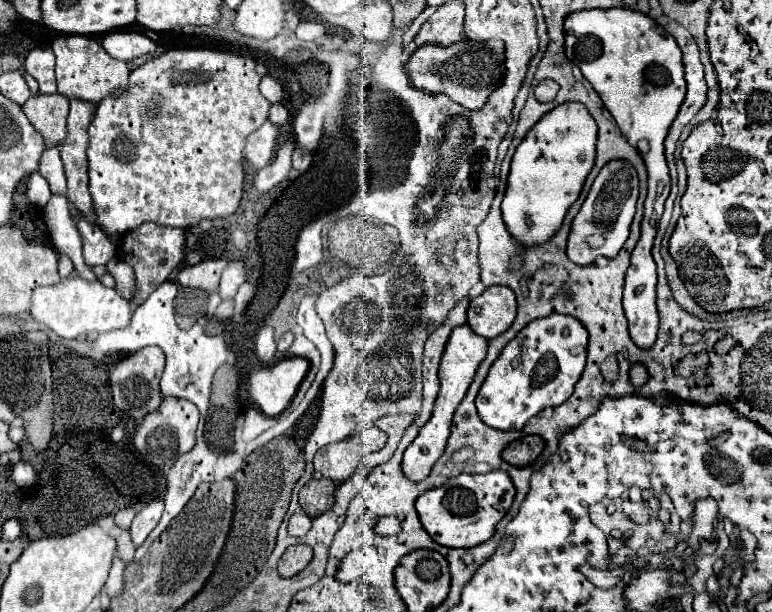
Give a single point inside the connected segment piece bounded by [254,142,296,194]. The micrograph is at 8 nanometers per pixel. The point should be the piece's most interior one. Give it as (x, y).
(275, 172)

